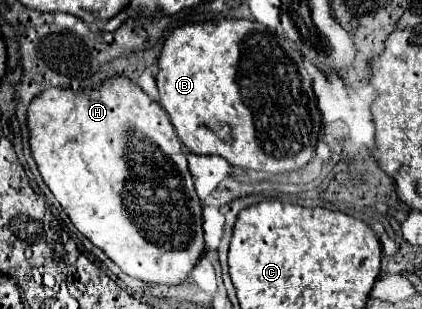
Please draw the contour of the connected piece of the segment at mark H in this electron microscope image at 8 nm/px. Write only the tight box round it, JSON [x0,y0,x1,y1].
[29,77,205,285]

